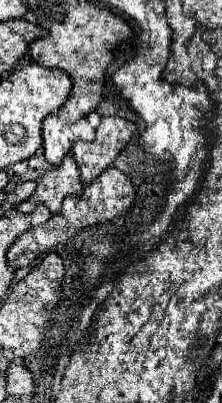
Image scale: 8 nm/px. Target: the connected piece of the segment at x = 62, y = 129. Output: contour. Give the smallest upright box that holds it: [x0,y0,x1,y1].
[43,113,95,165]

